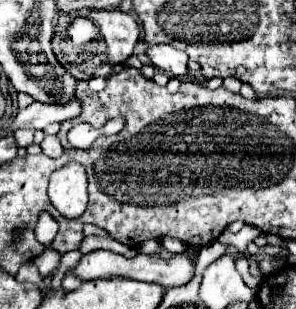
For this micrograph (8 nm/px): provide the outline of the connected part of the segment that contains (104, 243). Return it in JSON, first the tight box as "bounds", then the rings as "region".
{"bounds":[80,236,138,256],"region":[[[86,236],[86,238],[82,240],[82,244],[80,244],[80,252],[82,252],[82,254],[86,254],[86,252],[90,252],[90,250],[98,250],[98,248],[108,248],[108,250],[118,252],[118,254],[122,254],[122,256],[136,256],[136,254],[138,254],[134,248],[124,246],[124,244],[120,244],[120,242],[112,240],[112,238]]]}

